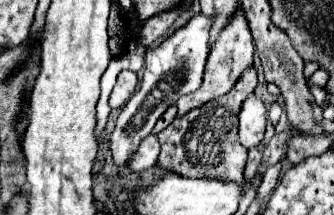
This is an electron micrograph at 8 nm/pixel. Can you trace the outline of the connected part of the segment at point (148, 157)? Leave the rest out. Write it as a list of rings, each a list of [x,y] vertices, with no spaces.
[[[154,134],[146,136],[140,144],[140,148],[132,154],[132,158],[128,160],[128,168],[132,172],[142,172],[142,170],[148,170],[156,164],[158,160],[158,154],[160,154],[160,144],[158,144],[158,138]]]

